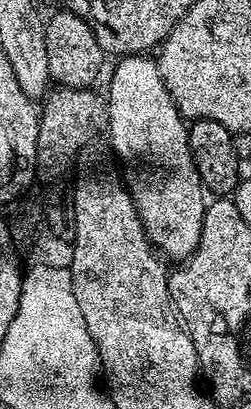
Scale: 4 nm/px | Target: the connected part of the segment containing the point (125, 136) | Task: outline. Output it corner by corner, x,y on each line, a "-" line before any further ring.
148,54
127,55
116,60
117,68
109,79
107,102
109,104
109,126
107,136
113,142
112,154
121,158
125,166
123,178
129,188
135,209
150,243
162,256
170,260
184,261
199,245
199,233
203,229
203,217
207,206
207,191
202,184
196,163
189,148
189,128
181,118
177,106
163,85
163,77
157,68
156,58

